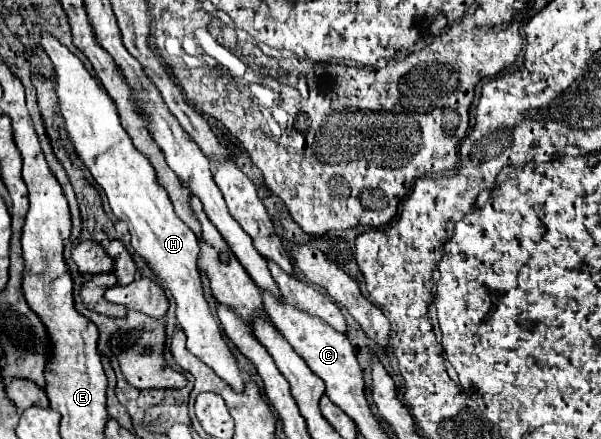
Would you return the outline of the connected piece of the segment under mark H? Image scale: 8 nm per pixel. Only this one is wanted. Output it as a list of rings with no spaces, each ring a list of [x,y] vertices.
[[[42,32],[40,46],[54,66],[56,96],[60,112],[64,116],[68,138],[78,158],[106,192],[114,216],[128,224],[132,248],[138,256],[146,260],[164,290],[170,292],[170,296],[174,298],[176,318],[188,338],[188,350],[198,356],[206,366],[210,366],[220,378],[224,378],[234,390],[242,390],[244,376],[238,370],[236,360],[222,338],[222,328],[212,316],[202,292],[200,270],[196,266],[200,254],[196,234],[174,214],[168,194],[156,182],[156,172],[152,164],[136,150],[136,146],[132,146],[130,136],[120,126],[118,110],[112,98],[108,98],[106,90],[84,68],[84,64],[50,32]]]

